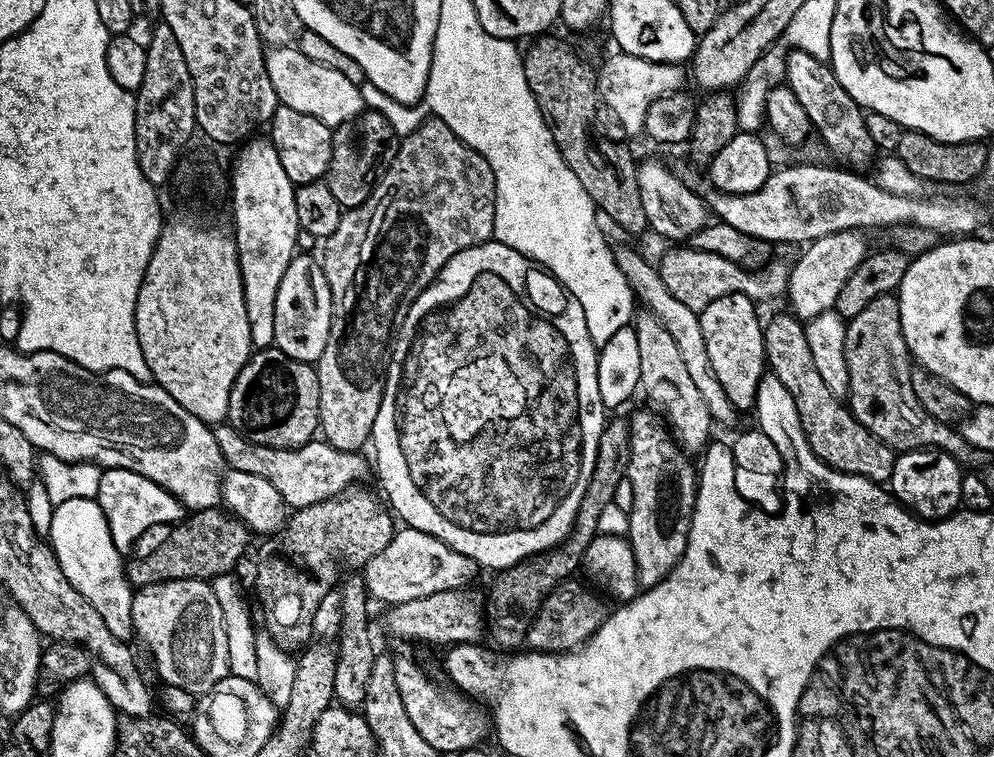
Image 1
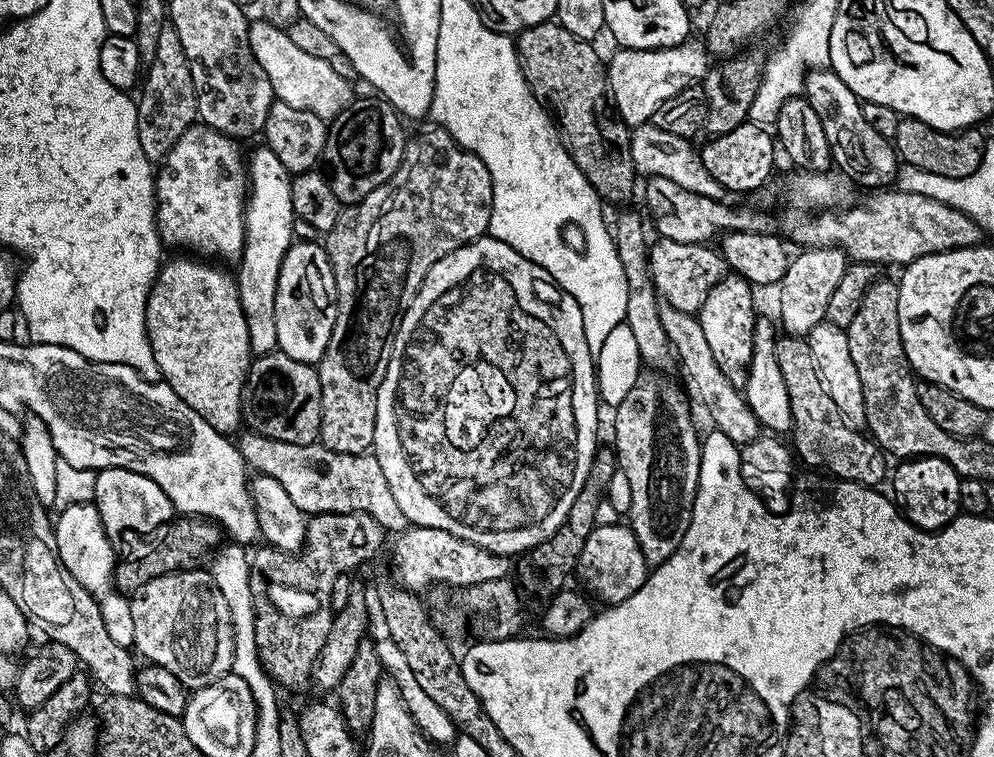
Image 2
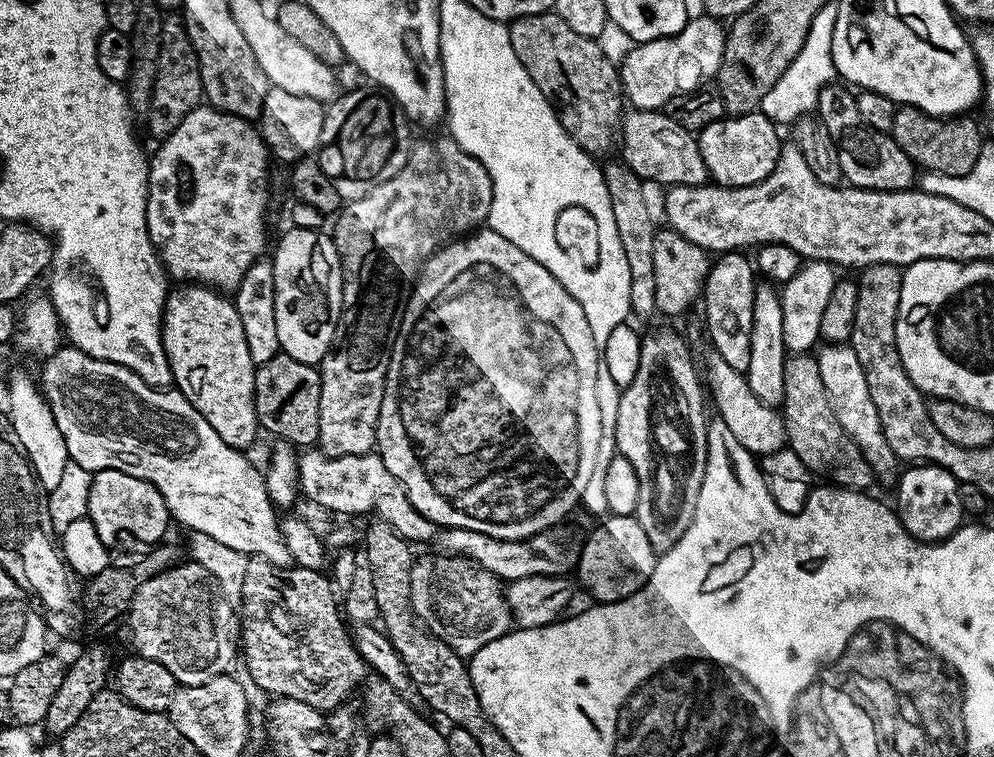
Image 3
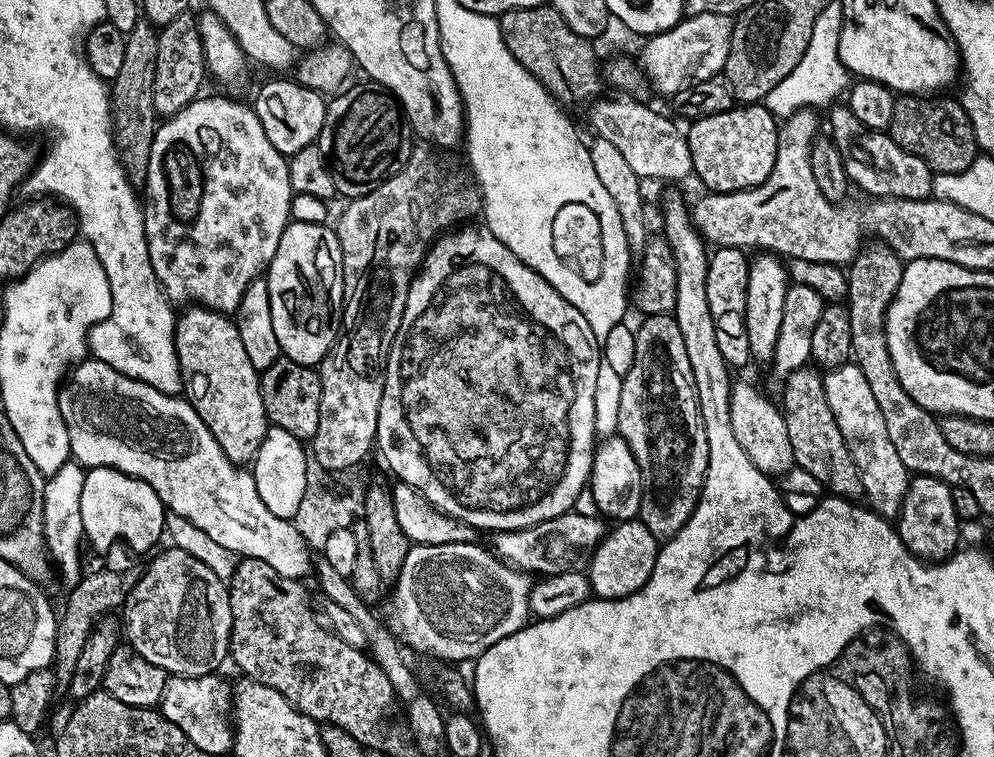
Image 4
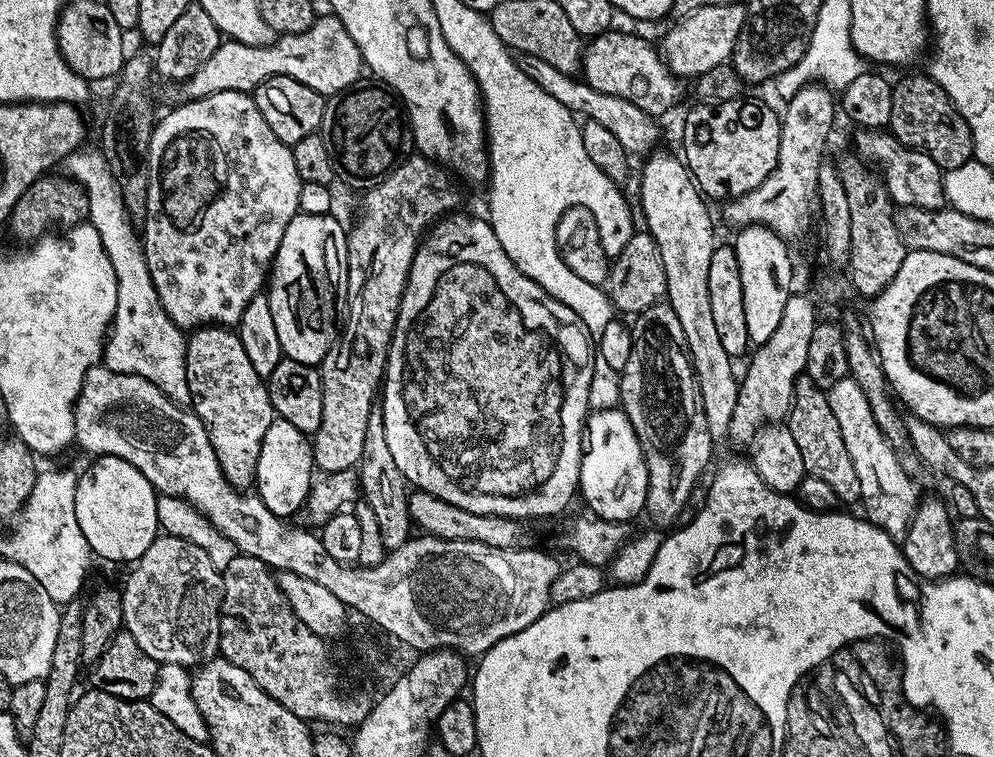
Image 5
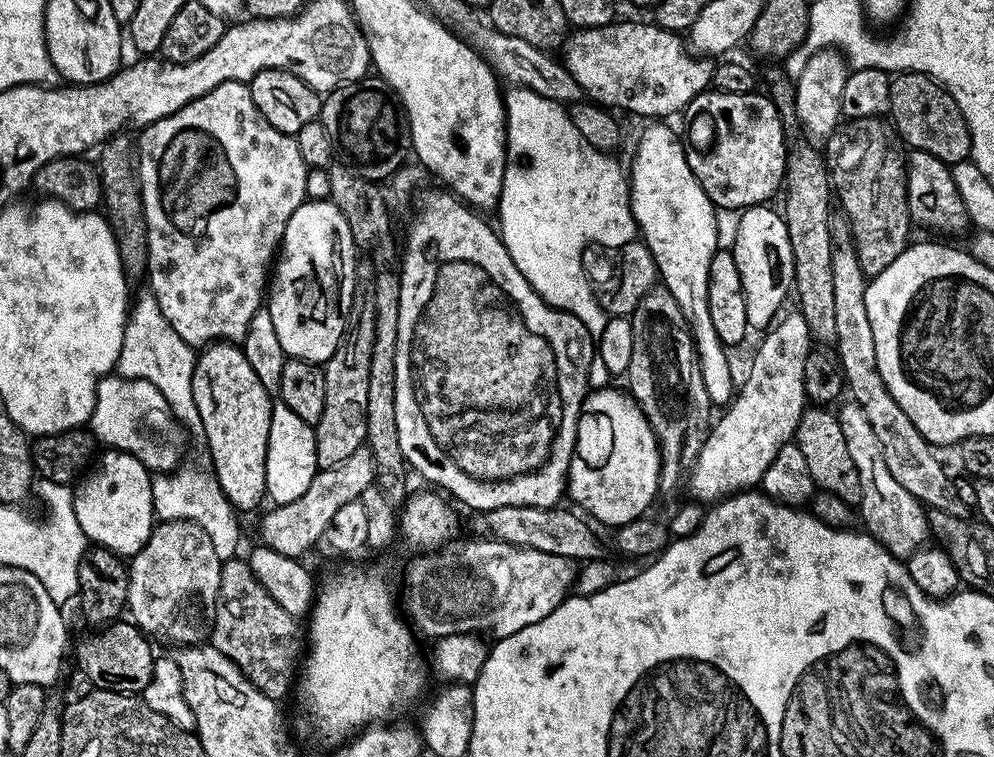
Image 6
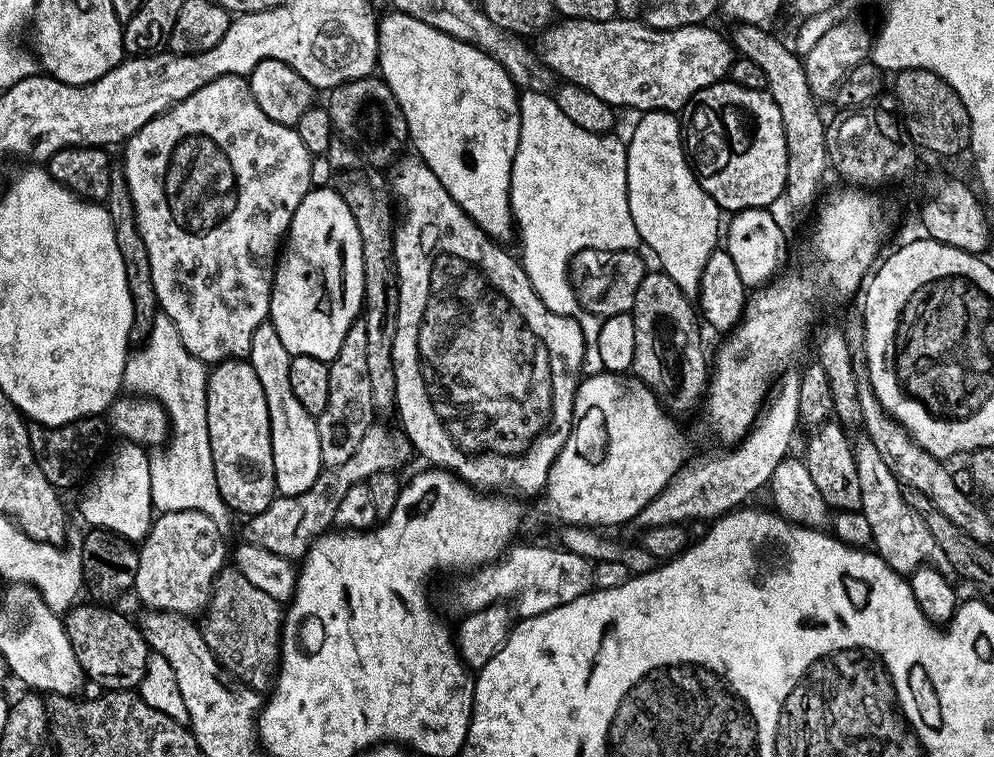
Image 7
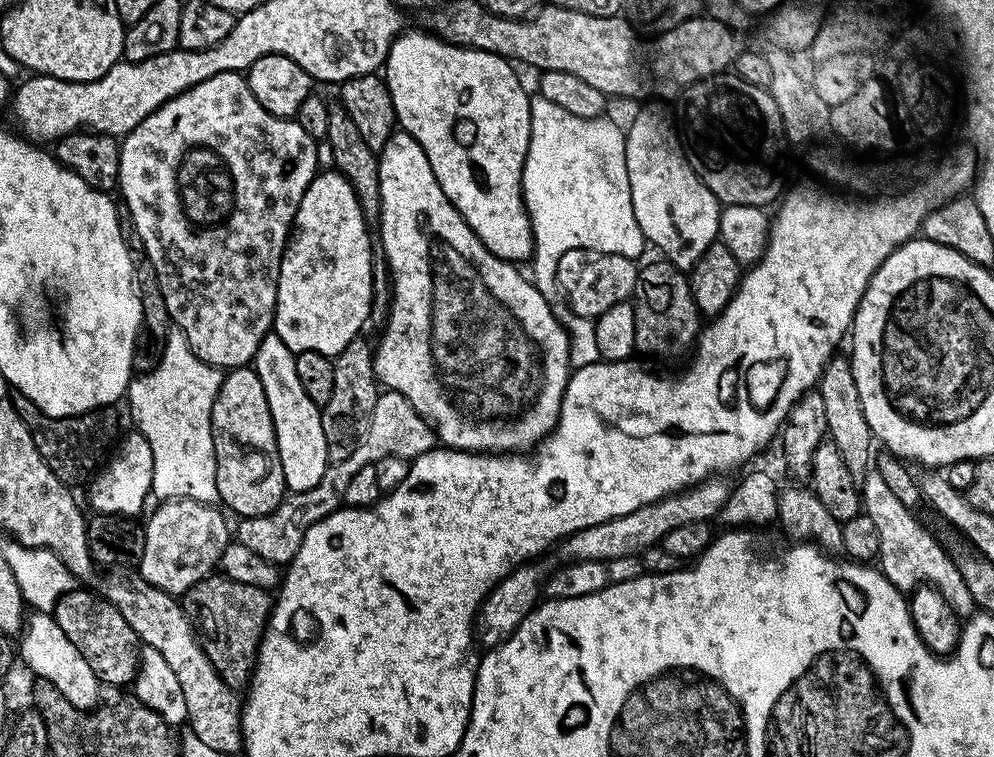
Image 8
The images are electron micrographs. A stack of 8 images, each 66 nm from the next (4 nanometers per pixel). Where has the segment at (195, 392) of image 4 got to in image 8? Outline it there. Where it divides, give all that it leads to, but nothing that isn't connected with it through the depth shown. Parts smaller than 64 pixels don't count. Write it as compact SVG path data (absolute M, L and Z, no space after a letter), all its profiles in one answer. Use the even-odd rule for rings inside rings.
M255 367L234 368L225 375L218 398L214 398L212 433L219 503L229 513L237 512L240 518L271 514L284 501L286 489L276 445L274 418Z

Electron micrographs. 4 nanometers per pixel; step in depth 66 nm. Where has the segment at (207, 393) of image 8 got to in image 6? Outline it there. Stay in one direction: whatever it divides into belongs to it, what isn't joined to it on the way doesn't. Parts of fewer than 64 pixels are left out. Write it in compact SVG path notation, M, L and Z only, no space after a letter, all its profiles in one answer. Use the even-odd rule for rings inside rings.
M144 290L137 300L135 297L128 313L128 323L124 325L122 350L115 371L126 380L145 380L154 385L162 394L162 398L166 398L168 409L188 430L200 427L198 406L194 406L192 393L196 358L197 353L191 346L182 342L178 334L174 334L174 326L166 318L166 314L162 314L151 291ZM207 467L184 468L160 474L152 482L152 510L161 521L189 520L194 522L214 542L214 550L221 562L233 559L237 555L236 547L240 544L240 524L236 521L237 513L222 490L216 487L213 473Z

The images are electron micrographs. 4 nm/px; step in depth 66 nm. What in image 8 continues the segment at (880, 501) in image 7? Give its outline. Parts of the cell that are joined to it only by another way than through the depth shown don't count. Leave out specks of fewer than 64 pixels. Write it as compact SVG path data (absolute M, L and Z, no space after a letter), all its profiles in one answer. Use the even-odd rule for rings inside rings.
M869 470L866 474L862 487L862 512L870 517L875 529L878 530L878 567L895 588L908 594L915 588L931 586L944 595L957 617L967 617L973 611L970 590L966 590L966 582L962 582L962 574L953 562L947 547L943 543L939 544L912 517L915 515L906 506L902 506L902 502L898 502L897 496L890 491L890 486L886 486L882 474L875 470Z

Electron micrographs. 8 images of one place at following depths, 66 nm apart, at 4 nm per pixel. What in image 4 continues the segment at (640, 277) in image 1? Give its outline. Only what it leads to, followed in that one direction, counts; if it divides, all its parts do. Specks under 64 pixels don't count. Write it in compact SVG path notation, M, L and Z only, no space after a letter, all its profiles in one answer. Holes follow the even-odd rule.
M737 379L733 381L730 396L730 426L738 446L746 450L750 462L767 476L780 478L791 471L796 463L794 446L790 446L790 433L786 430L783 411L776 408L752 384Z

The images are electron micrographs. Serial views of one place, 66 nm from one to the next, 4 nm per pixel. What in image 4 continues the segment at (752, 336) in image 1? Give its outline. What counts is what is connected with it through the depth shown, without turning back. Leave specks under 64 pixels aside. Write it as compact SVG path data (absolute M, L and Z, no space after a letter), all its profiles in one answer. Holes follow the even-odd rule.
M716 248L709 255L706 270L706 302L710 302L710 318L714 318L714 335L718 338L718 350L733 369L752 360L750 338L746 334L746 286L750 256L742 248Z

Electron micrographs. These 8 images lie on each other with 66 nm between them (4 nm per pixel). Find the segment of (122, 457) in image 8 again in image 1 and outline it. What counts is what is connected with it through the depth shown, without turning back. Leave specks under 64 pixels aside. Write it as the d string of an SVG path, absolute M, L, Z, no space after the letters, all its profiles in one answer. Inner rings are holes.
M109 468L101 471L96 500L99 501L106 522L109 524L114 546L121 554L128 554L132 543L143 532L150 531L155 524L172 526L182 516L182 505L175 496L170 495L162 486L150 482L150 478L134 474L125 468Z

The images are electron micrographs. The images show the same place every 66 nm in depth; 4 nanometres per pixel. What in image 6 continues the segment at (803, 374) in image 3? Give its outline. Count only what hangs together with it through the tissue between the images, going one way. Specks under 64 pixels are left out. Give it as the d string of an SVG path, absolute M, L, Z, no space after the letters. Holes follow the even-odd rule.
M824 406L806 407L797 427L794 443L806 457L813 485L821 492L829 492L842 502L856 506L862 498L862 478L858 478L858 466L854 466L854 458L850 458L839 415L835 411L828 411L832 410Z

